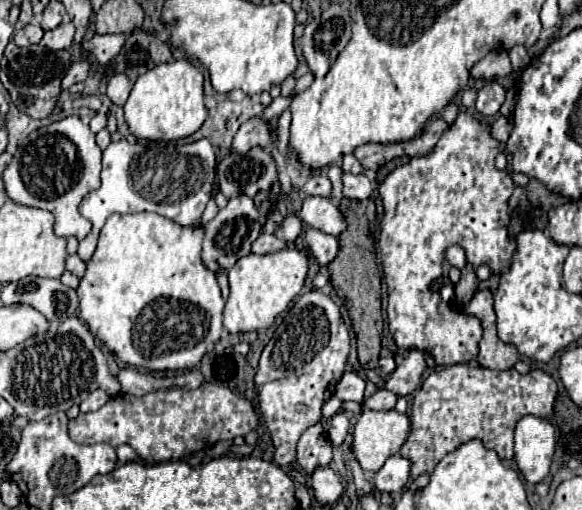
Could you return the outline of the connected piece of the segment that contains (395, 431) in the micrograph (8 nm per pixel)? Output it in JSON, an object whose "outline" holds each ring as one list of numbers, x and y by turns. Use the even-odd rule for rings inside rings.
{"outline":[[363,410,353,430,355,460,363,470,377,472,389,456,399,452,409,428,409,418,395,410]]}

